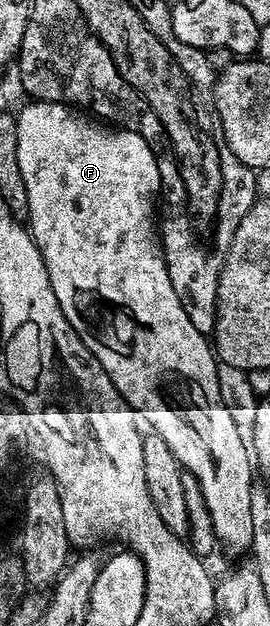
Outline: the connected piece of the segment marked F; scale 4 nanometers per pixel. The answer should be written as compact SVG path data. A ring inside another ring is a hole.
M28 102L28 107L20 106L17 111L17 165L21 165L21 177L25 177L25 193L29 197L29 230L35 244L39 247L41 257L45 261L45 269L49 273L49 281L53 285L53 293L57 293L57 301L69 321L69 325L81 337L81 341L97 357L99 364L109 373L113 385L121 393L121 397L136 416L144 424L152 427L154 434L173 449L173 457L177 457L179 466L184 472L197 477L201 493L205 497L205 505L209 509L209 517L213 517L213 529L216 540L223 543L243 543L250 545L253 541L252 514L250 513L250 489L253 482L253 455L245 442L244 432L236 427L221 397L215 372L217 356L209 342L208 336L197 333L197 328L189 321L185 309L173 293L173 281L169 281L167 262L163 256L161 231L157 226L157 200L161 195L159 186L159 170L153 149L136 131L116 129L95 117L88 117L82 110L66 103Z

